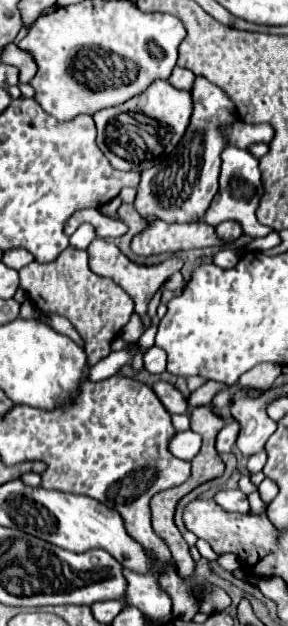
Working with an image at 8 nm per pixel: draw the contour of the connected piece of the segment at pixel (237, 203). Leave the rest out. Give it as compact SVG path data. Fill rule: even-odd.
M226 147L222 151L222 169L220 169L220 189L204 215L204 221L210 225L218 225L222 221L238 221L244 229L246 235L250 237L264 237L272 233L272 229L260 225L256 221L256 207L262 195L262 183L260 183L260 169L258 169L258 159L252 157L248 151L238 149L238 147Z

